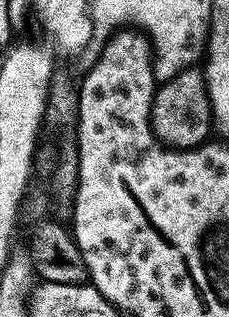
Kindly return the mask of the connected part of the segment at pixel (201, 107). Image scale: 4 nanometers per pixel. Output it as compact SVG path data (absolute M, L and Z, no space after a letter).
M202 68L182 69L156 88L155 97L151 100L151 129L155 132L155 140L168 149L194 149L212 136L211 108Z

